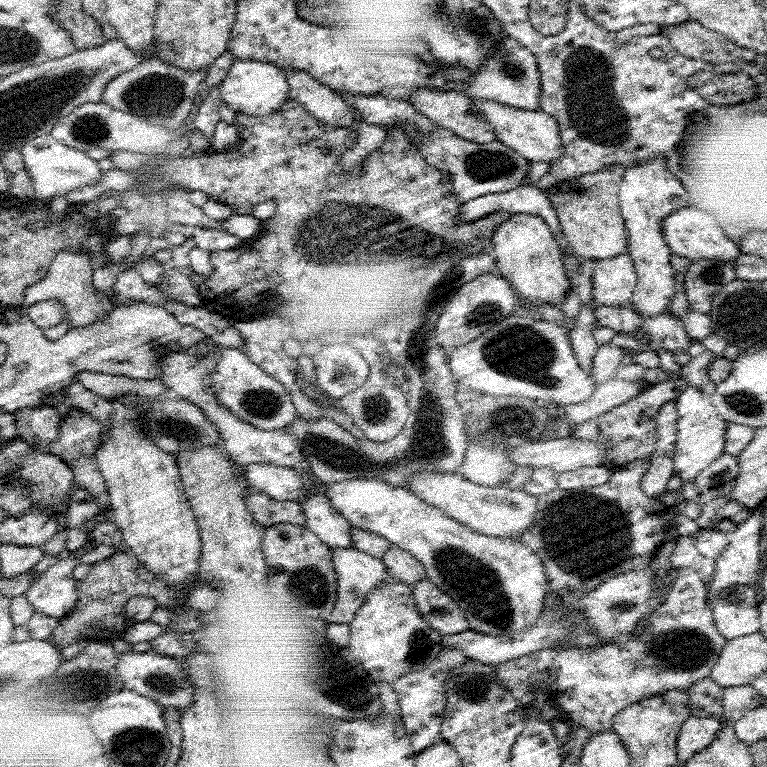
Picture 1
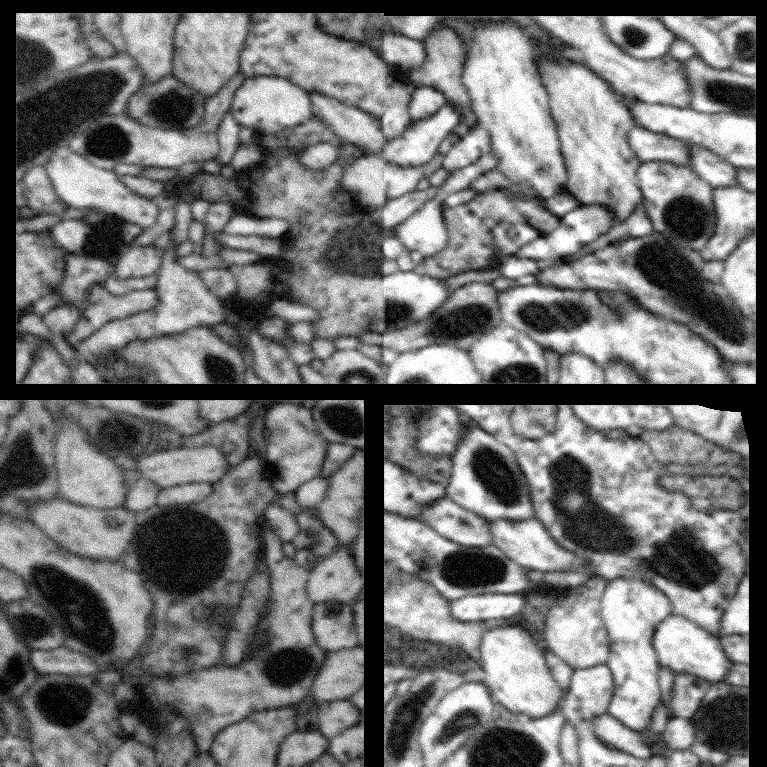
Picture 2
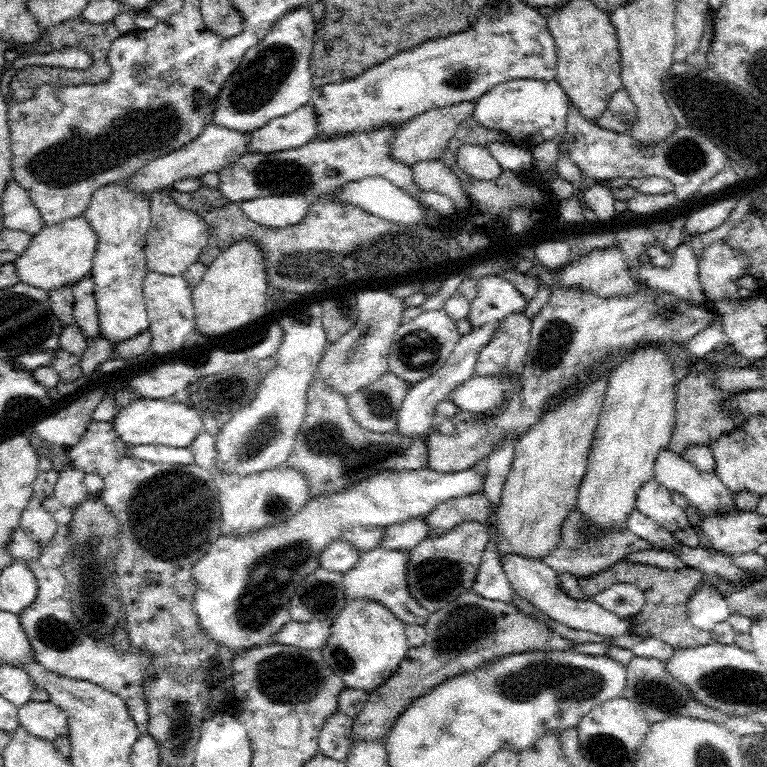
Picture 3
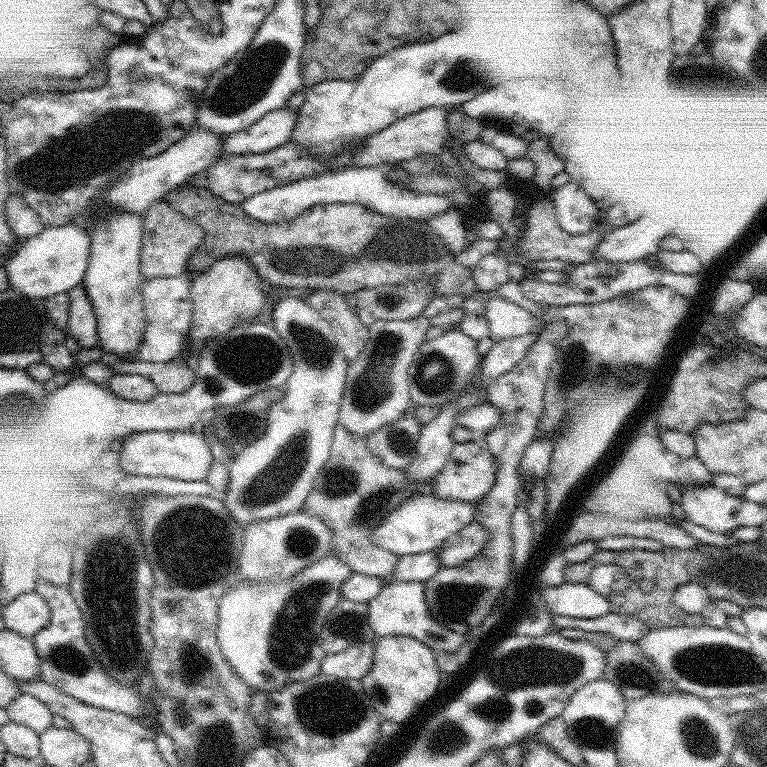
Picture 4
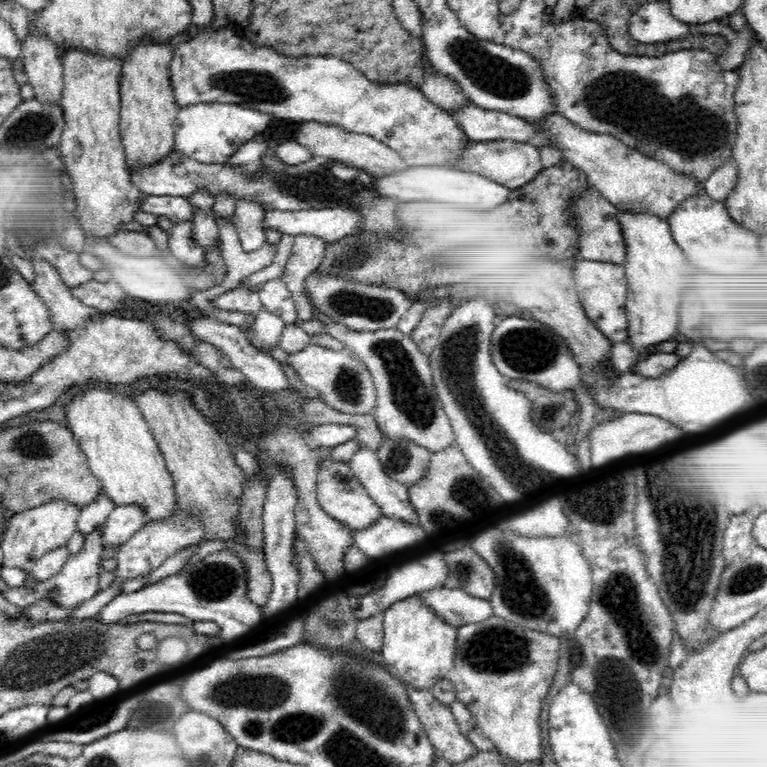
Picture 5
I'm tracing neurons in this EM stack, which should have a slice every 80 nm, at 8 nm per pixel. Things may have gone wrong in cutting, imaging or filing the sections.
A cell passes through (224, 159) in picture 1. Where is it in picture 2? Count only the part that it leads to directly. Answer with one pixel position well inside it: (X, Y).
(352, 268)

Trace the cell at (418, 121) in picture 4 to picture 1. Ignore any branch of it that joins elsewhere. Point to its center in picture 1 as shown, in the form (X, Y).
(318, 101)

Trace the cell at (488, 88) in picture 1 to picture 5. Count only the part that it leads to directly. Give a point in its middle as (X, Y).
(494, 78)

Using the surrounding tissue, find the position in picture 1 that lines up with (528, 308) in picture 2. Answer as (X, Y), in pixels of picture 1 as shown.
(156, 676)

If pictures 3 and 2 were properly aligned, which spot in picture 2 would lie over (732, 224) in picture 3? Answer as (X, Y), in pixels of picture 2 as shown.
(46, 249)

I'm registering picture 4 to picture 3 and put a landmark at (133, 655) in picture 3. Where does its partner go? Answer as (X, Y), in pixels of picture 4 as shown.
(160, 682)

